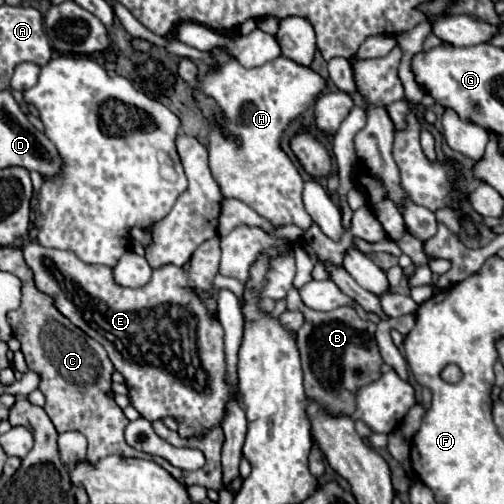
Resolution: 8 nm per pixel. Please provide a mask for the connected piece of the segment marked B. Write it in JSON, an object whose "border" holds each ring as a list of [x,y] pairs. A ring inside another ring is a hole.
{"border":[[[301,304],[299,312],[305,316],[305,324],[297,332],[297,348],[301,354],[303,374],[305,374],[305,394],[313,400],[319,400],[327,406],[331,414],[351,414],[355,410],[355,392],[357,388],[377,380],[379,368],[383,364],[379,356],[379,348],[375,342],[375,324],[369,320],[359,318],[359,314],[353,308],[337,308],[331,312],[317,312]],[[355,370],[361,370],[363,376],[355,376]]]}

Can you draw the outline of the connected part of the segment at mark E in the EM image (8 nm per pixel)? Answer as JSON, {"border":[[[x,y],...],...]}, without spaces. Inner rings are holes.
{"border":[[[211,238],[193,252],[189,272],[183,272],[175,264],[165,264],[153,270],[153,278],[147,286],[137,290],[119,286],[113,278],[113,270],[107,266],[85,264],[73,252],[45,248],[37,242],[29,242],[29,260],[25,262],[35,274],[37,288],[55,300],[59,312],[107,350],[115,370],[127,380],[131,406],[135,406],[143,418],[153,422],[155,418],[175,416],[181,436],[201,436],[223,420],[225,404],[231,396],[231,388],[225,382],[223,328],[217,318],[207,314],[195,294],[199,290],[213,290],[211,280],[219,272],[219,258],[219,238]]]}

